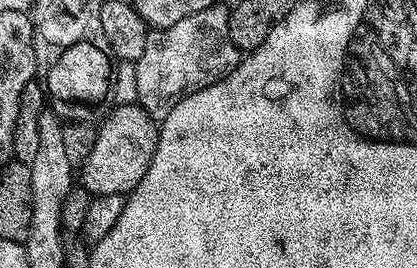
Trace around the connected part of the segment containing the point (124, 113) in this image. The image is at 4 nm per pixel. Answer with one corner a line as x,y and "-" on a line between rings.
117,104
108,111
107,117
101,124
102,126
99,126
97,130
95,148
91,148
91,156
85,161
85,165
80,171
80,181
93,196
99,194
128,196
139,184
139,180
143,180
143,176
155,156
158,123
140,104
131,106

